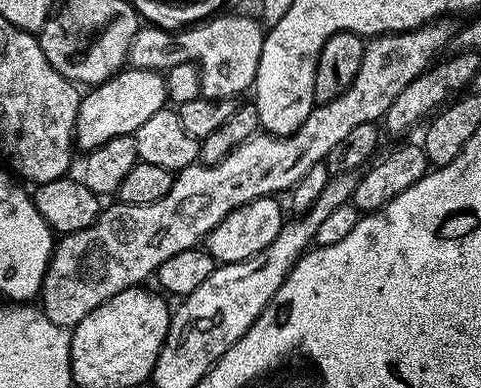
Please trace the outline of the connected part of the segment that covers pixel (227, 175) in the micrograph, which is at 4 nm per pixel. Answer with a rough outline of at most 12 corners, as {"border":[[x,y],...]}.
{"border":[[450,19],[366,41],[344,95],[177,170],[156,203],[59,236],[40,308],[73,330],[282,195],[449,46]]}

